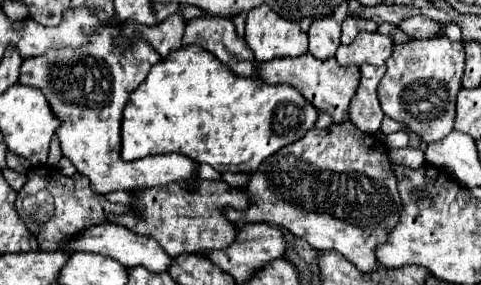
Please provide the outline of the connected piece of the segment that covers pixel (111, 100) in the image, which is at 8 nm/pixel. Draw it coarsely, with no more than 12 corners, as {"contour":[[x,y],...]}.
{"contour":[[105,27],[81,49],[23,61],[61,151],[93,191],[133,193],[199,165],[181,153],[125,163],[123,107],[161,57]]}

